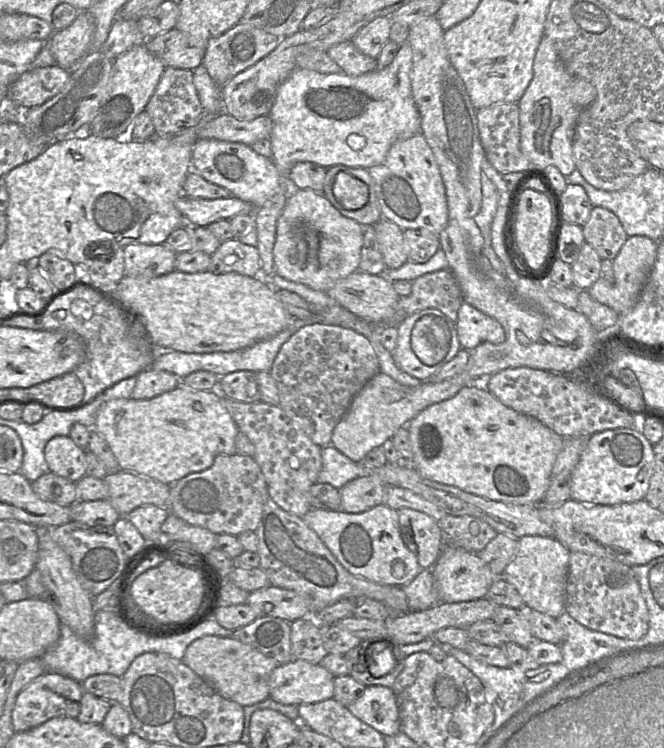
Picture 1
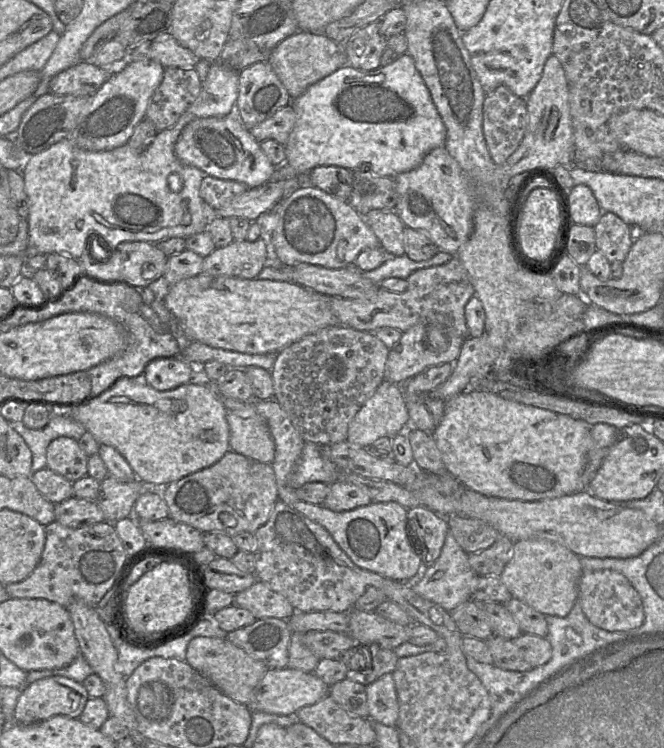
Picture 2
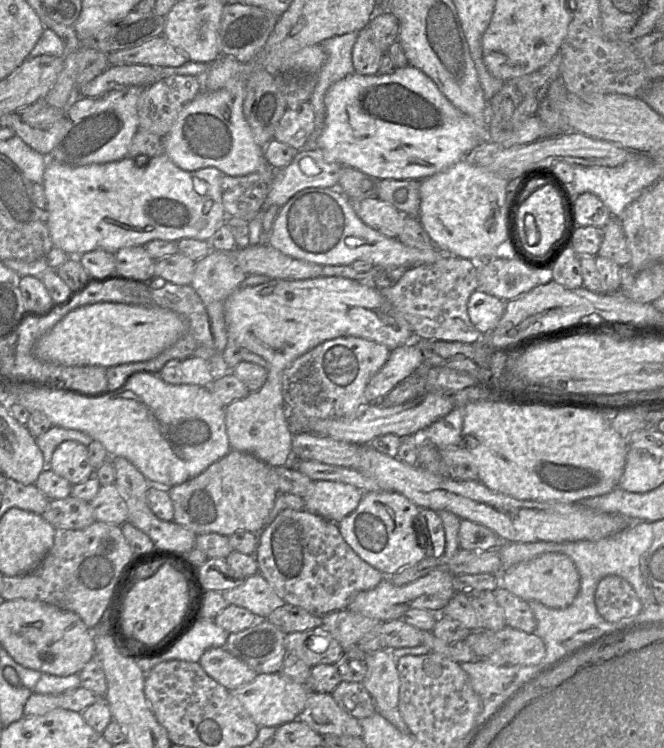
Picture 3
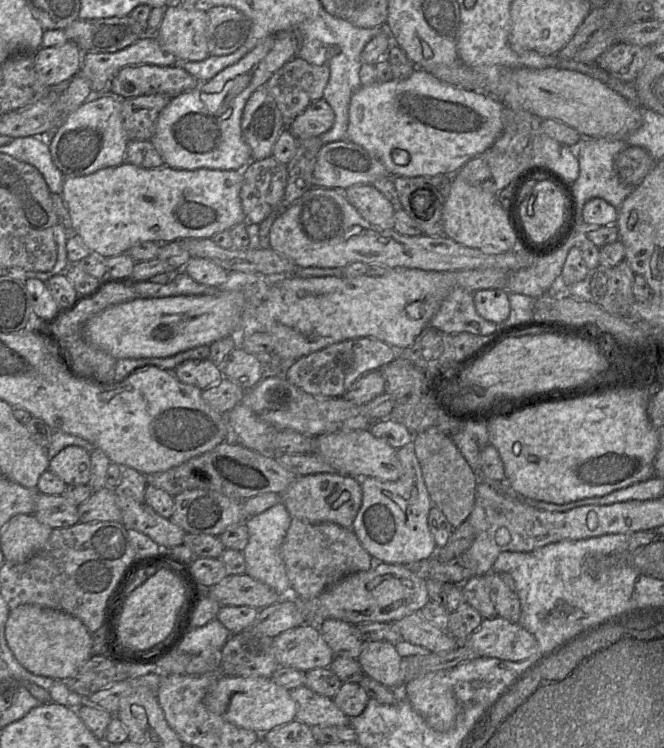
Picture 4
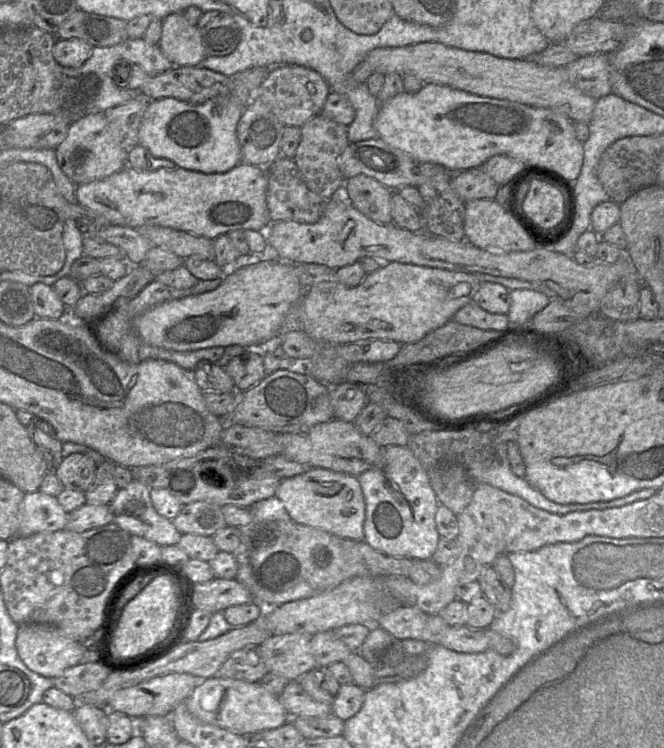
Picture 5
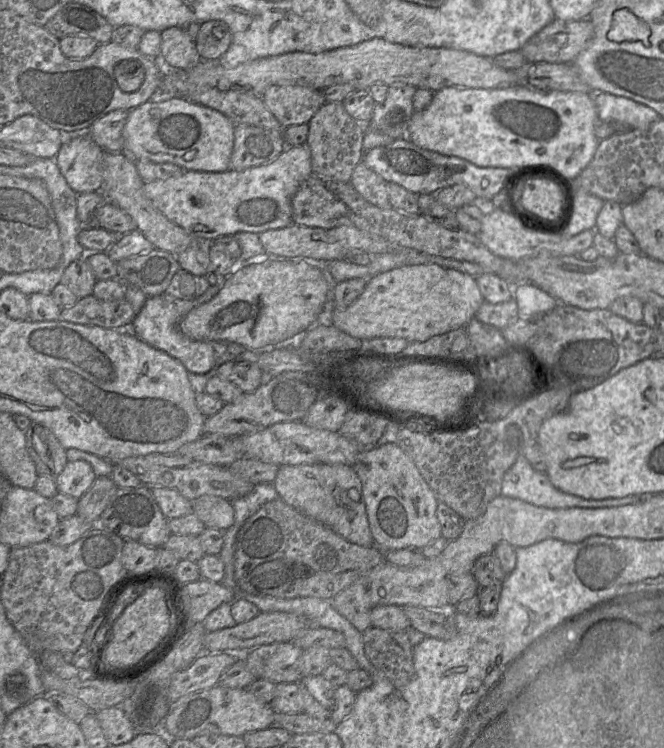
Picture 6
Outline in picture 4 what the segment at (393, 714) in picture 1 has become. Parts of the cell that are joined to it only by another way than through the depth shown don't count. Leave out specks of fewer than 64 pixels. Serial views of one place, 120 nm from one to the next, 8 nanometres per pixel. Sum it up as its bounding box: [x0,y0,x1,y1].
[359,641,403,690]

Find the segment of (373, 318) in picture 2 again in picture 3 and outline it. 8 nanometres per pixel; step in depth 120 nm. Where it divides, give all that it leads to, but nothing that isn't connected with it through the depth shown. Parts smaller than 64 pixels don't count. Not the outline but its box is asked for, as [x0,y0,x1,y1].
[379,255,483,343]

